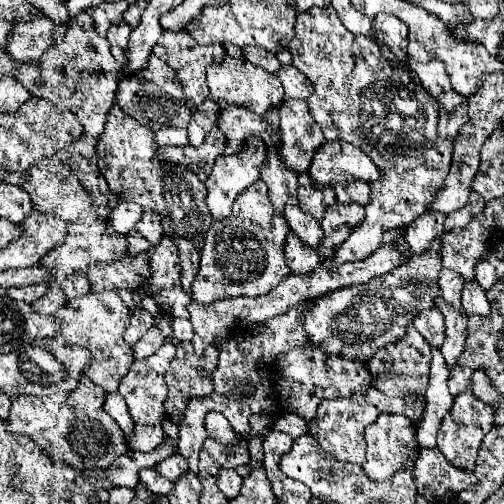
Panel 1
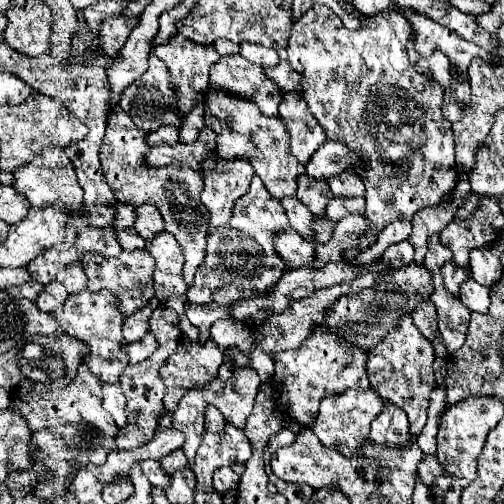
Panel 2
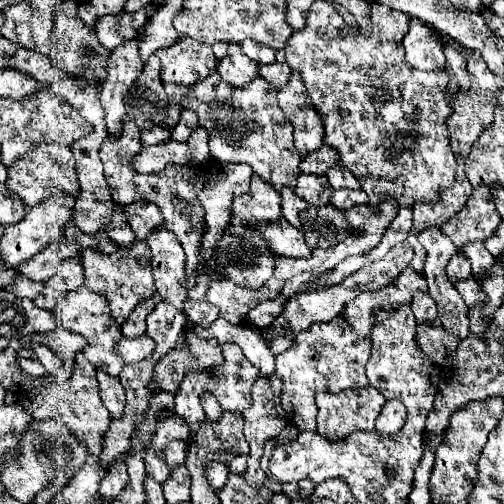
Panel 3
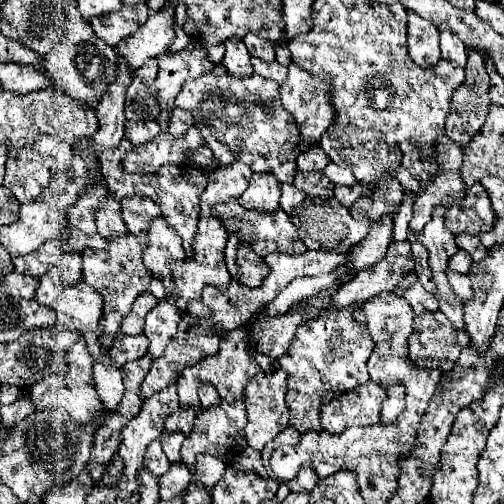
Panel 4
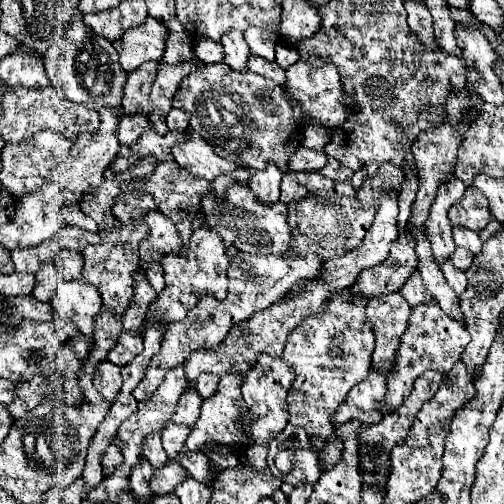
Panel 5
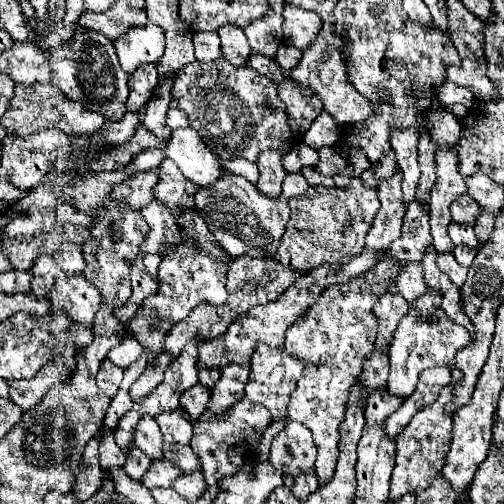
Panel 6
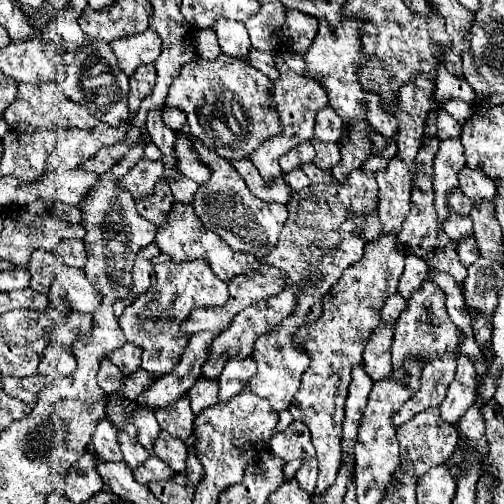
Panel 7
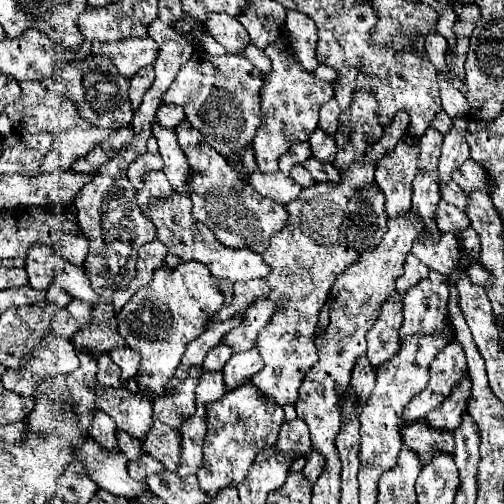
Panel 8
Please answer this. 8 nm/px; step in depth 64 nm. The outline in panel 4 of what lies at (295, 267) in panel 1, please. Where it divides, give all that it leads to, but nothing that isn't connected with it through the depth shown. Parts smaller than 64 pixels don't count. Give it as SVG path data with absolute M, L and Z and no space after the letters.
M232 198L232 200L224 202L224 204L212 206L210 212L212 212L212 216L216 216L218 220L222 220L222 224L224 224L228 236L238 234L240 240L248 242L258 256L266 256L266 254L270 254L270 252L280 252L280 254L304 254L304 252L306 252L306 248L304 248L304 246L300 244L300 240L298 240L296 226L290 222L288 214L286 214L282 208L278 208L278 210L274 212L274 216L272 216L272 214L268 214L268 212L248 210L248 208L244 208L244 206L240 204L238 198Z

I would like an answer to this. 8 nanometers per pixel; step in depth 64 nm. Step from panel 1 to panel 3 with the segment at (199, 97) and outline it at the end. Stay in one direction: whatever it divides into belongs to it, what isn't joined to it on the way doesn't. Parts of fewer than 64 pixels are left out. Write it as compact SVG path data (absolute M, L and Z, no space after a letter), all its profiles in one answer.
M180 38L172 48L164 48L160 52L156 52L156 56L162 62L160 80L162 80L162 86L168 94L168 106L170 106L168 116L164 120L164 126L172 128L176 124L176 116L178 116L178 110L180 110L180 96L184 96L184 92L188 92L192 82L204 80L204 76L216 72L216 58L214 58L210 46L200 44L198 40L192 40L192 38Z

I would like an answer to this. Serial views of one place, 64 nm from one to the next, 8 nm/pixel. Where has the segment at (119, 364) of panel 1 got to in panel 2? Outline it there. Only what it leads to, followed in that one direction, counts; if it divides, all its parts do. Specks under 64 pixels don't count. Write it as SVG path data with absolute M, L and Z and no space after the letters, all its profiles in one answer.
M82 290L78 294L70 294L66 302L60 306L58 312L48 312L54 314L58 320L58 330L68 332L70 336L86 342L90 346L90 352L86 354L86 364L88 368L100 378L104 384L116 384L120 378L120 372L128 366L128 356L124 356L124 338L122 338L122 316L116 308L116 302L112 300L110 292L88 292Z

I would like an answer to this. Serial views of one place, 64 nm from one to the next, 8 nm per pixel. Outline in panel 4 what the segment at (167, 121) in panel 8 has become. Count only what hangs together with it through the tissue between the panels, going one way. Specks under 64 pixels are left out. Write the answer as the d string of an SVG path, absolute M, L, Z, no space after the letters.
M174 108L172 114L170 114L170 120L168 120L168 132L180 136L180 134L184 134L192 124L194 124L194 120L192 120L192 114L190 114L190 112L184 112L184 110L180 110L180 108Z

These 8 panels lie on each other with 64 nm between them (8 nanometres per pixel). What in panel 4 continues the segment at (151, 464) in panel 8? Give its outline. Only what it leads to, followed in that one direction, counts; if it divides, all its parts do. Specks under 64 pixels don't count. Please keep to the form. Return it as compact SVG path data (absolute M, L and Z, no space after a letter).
M174 462L170 464L170 470L158 478L158 486L160 486L160 498L164 500L172 500L176 496L180 496L180 492L184 492L184 488L190 482L190 472L184 466L184 462Z

